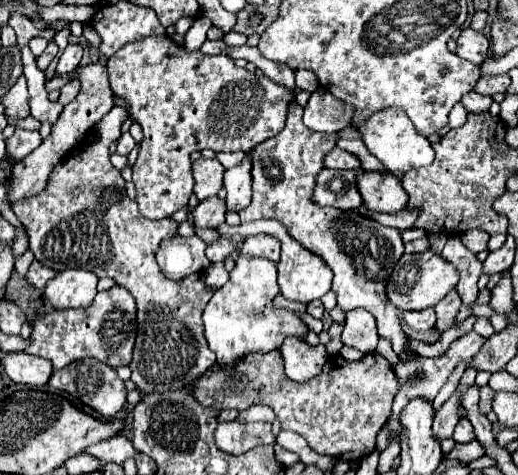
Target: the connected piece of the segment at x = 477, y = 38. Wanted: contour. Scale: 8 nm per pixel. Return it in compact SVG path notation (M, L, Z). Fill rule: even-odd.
M467 27L457 39L457 55L475 65L481 65L489 57L489 39L481 31Z

